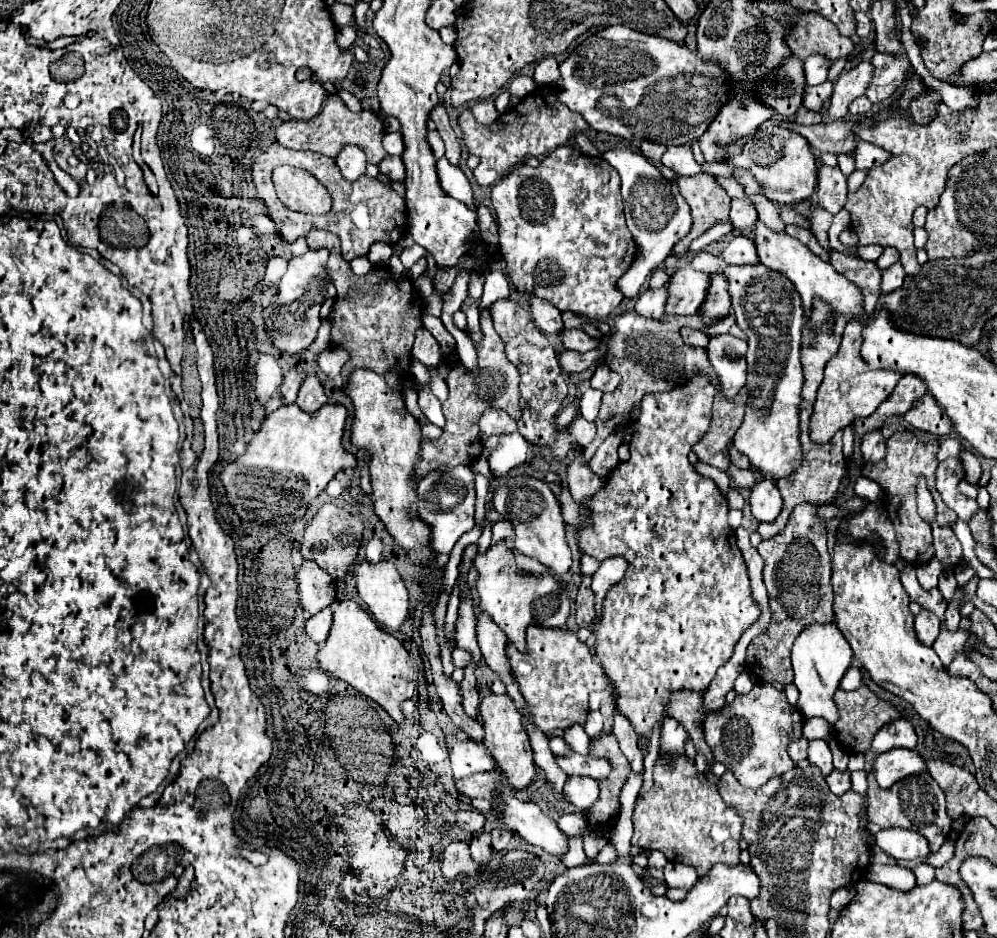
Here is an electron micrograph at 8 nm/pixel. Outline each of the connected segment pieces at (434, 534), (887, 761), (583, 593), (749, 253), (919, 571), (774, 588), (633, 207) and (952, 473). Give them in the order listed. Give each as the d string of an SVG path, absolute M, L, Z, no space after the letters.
M466 466L430 470L418 480L418 518L430 526L430 548L436 556L450 556L456 540L474 528L474 474Z
M890 750L886 754L878 754L872 764L872 772L880 788L890 788L900 778L924 772L924 766L926 762L916 750Z
M582 576L582 584L576 596L576 624L586 628L594 622L594 592L590 590L590 576Z
M736 236L724 250L720 252L726 264L756 264L758 254L754 250L754 240L746 236Z
M934 556L930 562L916 568L916 578L926 590L930 590L930 588L936 588L940 572L942 572L942 562L936 560L936 556Z
M798 506L798 510L790 514L786 528L778 536L764 540L758 546L758 552L764 558L764 584L768 590L772 620L768 628L750 642L748 656L746 656L746 668L760 682L792 684L794 674L790 666L790 646L794 644L794 638L798 638L798 634L806 626L814 622L826 624L826 622L832 622L834 618L832 616L832 584L830 584L832 566L830 566L830 554L826 548L826 528L824 528L824 522L814 522L814 510L818 510L818 506Z
M608 150L602 154L602 158L620 174L626 222L628 222L634 242L642 250L642 254L634 258L626 274L616 284L622 296L626 300L632 300L640 294L640 288L646 276L652 274L652 270L656 270L666 260L672 246L690 232L690 226L692 226L690 206L680 196L678 186L674 182L664 180L662 174L656 170L656 166L652 166L642 154L634 154L630 150Z
M948 458L938 464L936 470L936 490L948 508L952 508L960 520L968 522L974 512L978 512L978 504L972 498L966 498L958 490L958 482L964 478L964 468L958 458Z

